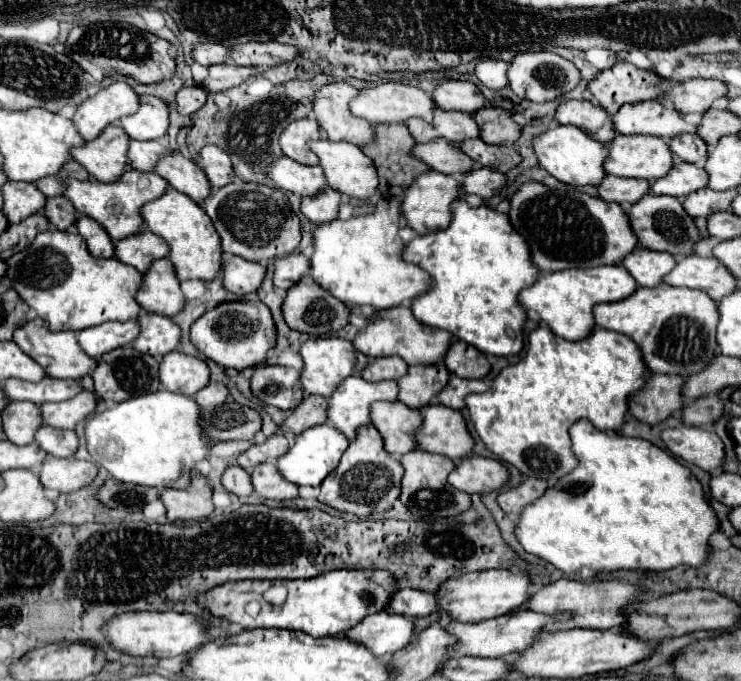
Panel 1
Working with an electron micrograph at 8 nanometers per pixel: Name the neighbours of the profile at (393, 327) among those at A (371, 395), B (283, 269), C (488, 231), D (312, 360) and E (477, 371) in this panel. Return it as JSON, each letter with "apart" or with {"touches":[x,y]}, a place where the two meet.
{"A":"apart","B":"apart","C":{"touches":[430,325]},"D":{"touches":[358,350]},"E":{"touches":[447,349]}}

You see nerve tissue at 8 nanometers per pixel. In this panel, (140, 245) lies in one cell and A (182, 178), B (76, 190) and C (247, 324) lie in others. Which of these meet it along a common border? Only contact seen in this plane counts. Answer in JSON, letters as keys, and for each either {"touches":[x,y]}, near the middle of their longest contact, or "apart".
{"A":"apart","B":{"touches":[130,235]},"C":"apart"}

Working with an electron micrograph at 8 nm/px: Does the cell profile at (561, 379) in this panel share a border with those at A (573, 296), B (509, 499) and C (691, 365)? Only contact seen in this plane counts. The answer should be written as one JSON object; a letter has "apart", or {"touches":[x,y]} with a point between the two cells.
{"A":{"touches":[563,337]},"B":{"touches":[542,479]},"C":{"touches":[632,339]}}

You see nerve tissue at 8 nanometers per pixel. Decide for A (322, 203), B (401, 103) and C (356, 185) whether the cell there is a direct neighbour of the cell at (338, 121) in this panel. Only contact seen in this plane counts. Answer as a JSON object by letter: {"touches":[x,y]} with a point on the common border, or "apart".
{"A":"apart","B":{"touches":[358,116]},"C":{"touches":[342,141]}}

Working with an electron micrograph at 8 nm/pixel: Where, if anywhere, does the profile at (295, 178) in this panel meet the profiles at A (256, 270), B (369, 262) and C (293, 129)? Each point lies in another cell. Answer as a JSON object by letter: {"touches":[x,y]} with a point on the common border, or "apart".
{"A":"apart","B":"apart","C":{"touches":[300,162]}}

